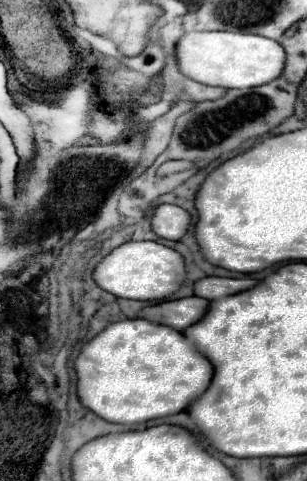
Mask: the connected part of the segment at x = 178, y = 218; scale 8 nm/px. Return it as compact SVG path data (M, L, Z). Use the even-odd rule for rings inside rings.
M159 205L153 213L153 231L171 241L181 241L191 225L191 215L177 205Z

